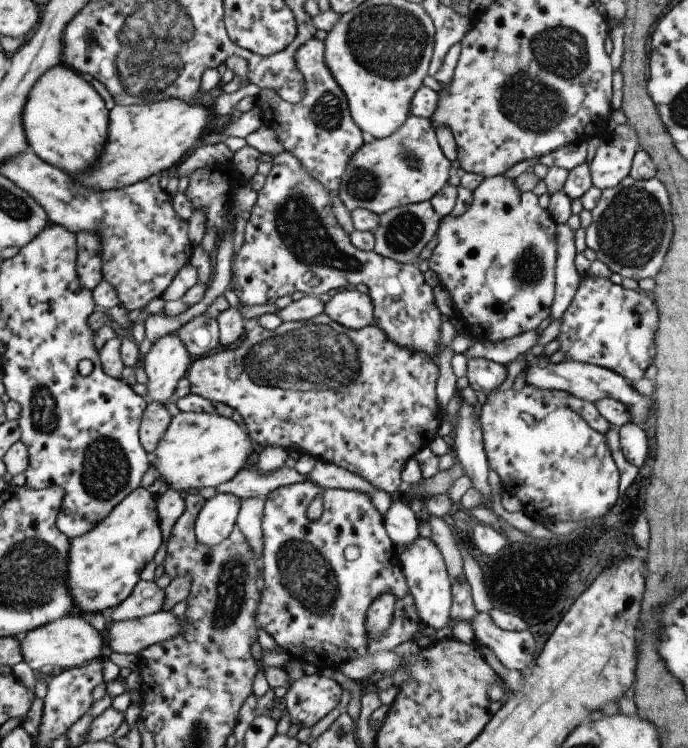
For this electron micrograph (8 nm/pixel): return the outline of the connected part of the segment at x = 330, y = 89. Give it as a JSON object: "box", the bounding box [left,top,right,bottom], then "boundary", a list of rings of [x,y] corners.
{"box":[255,38,367,192],"boundary":[[[314,38],[307,40],[295,52],[295,64],[305,82],[305,93],[299,104],[288,104],[273,90],[263,88],[255,96],[255,106],[261,114],[261,125],[275,132],[282,150],[299,160],[303,172],[325,192],[330,192],[339,188],[347,162],[367,137],[353,123],[345,96],[323,62],[323,52],[323,42]]]}

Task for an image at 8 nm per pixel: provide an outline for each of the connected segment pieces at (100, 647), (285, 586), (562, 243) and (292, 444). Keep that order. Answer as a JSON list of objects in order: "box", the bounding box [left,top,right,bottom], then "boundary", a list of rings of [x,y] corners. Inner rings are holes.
[{"box":[18,613,106,674],"boundary":[[[72,613],[21,634],[18,636],[21,661],[36,674],[44,665],[51,668],[59,666],[59,668],[71,669],[82,666],[88,660],[100,658],[106,653],[105,640],[88,624],[87,620],[87,617]]]},{"box":[255,481,422,672],"boundary":[[[300,481],[300,482],[297,482],[297,483],[292,483],[292,484],[289,484],[289,485],[285,485],[285,486],[281,486],[281,487],[278,487],[278,488],[277,488],[277,489],[276,489],[276,490],[273,490],[273,491],[272,491],[272,492],[269,492],[269,495],[267,495],[267,496],[266,496],[266,497],[265,497],[265,498],[263,498],[263,500],[264,500],[264,506],[263,506],[263,515],[262,515],[262,518],[261,518],[261,524],[260,524],[260,530],[261,530],[261,535],[262,535],[262,538],[263,538],[263,552],[261,552],[261,563],[262,563],[262,569],[261,569],[261,570],[260,570],[260,576],[261,576],[261,578],[263,578],[263,591],[262,591],[262,596],[261,596],[261,602],[260,602],[260,603],[259,603],[259,604],[258,604],[258,606],[257,606],[257,609],[256,609],[256,614],[255,614],[255,621],[256,621],[256,622],[259,622],[259,628],[261,628],[261,630],[263,630],[263,631],[264,631],[264,632],[265,632],[265,633],[266,633],[266,634],[267,634],[267,635],[268,635],[268,636],[269,636],[269,637],[270,637],[270,638],[271,638],[271,639],[272,639],[272,640],[273,640],[273,641],[274,641],[274,642],[275,642],[275,645],[276,645],[276,647],[278,647],[278,648],[281,648],[281,650],[283,650],[283,652],[285,652],[285,653],[286,653],[286,654],[287,654],[287,655],[288,655],[288,656],[289,656],[289,657],[290,657],[290,659],[292,659],[292,660],[295,660],[295,661],[298,661],[298,662],[299,662],[299,663],[301,663],[301,664],[303,664],[303,665],[304,665],[304,666],[305,666],[305,667],[306,667],[306,668],[308,668],[308,669],[309,669],[309,670],[310,670],[310,671],[311,671],[311,670],[313,670],[313,671],[317,671],[317,672],[322,672],[322,671],[323,671],[323,670],[325,670],[325,669],[333,669],[333,671],[335,671],[335,670],[338,670],[338,666],[341,666],[341,664],[345,664],[345,663],[347,663],[347,662],[350,662],[350,661],[351,661],[351,660],[355,660],[355,659],[358,659],[358,658],[364,658],[364,657],[366,657],[366,656],[371,656],[371,655],[373,655],[373,654],[378,654],[378,653],[384,653],[384,652],[385,652],[385,651],[393,651],[393,648],[395,648],[395,646],[397,646],[397,645],[398,645],[398,644],[401,644],[401,642],[406,642],[406,641],[412,641],[412,640],[414,640],[414,638],[415,638],[415,636],[416,636],[416,635],[417,635],[417,634],[418,634],[418,633],[419,633],[419,631],[420,631],[420,627],[421,627],[421,624],[422,624],[422,622],[421,622],[421,620],[419,620],[419,616],[417,616],[417,610],[415,610],[415,606],[413,606],[413,600],[411,600],[411,594],[409,594],[409,590],[407,590],[407,586],[406,586],[406,583],[405,583],[405,582],[404,582],[404,579],[403,579],[403,574],[402,574],[402,573],[401,573],[401,564],[400,564],[400,563],[399,563],[399,558],[398,558],[398,556],[397,556],[397,554],[395,554],[395,552],[394,552],[394,548],[393,548],[393,544],[392,544],[392,543],[391,543],[391,542],[389,542],[389,538],[387,538],[387,534],[385,534],[385,528],[384,528],[384,527],[383,527],[383,524],[382,524],[382,516],[381,516],[381,515],[380,515],[380,514],[379,514],[379,512],[378,512],[378,511],[377,511],[377,510],[376,510],[376,509],[375,509],[375,506],[373,506],[373,502],[371,502],[371,498],[369,498],[369,496],[365,496],[365,492],[357,492],[357,490],[344,490],[344,489],[329,489],[329,488],[327,488],[327,489],[324,489],[324,490],[323,490],[323,491],[322,491],[322,492],[321,492],[321,491],[322,491],[322,489],[321,489],[321,488],[319,488],[319,486],[318,486],[318,485],[317,485],[317,484],[314,484],[314,483],[313,483],[313,482],[310,482],[310,481],[303,481],[303,482],[301,482],[301,481]],[[320,492],[321,492],[321,498],[322,498],[322,512],[321,512],[321,516],[319,516],[319,518],[317,518],[317,520],[309,520],[309,518],[307,518],[307,514],[306,514],[306,512],[307,512],[307,506],[309,506],[309,504],[310,504],[310,502],[311,502],[311,501],[312,501],[312,500],[313,500],[313,499],[314,499],[314,498],[315,498],[315,497],[316,497],[316,496],[317,496],[317,495],[318,495],[318,494],[319,494],[319,493],[320,493]],[[349,545],[351,545],[351,546],[353,546],[353,548],[357,548],[357,558],[355,558],[355,560],[347,560],[347,558],[345,558],[345,548],[347,548],[347,546],[349,546]],[[381,594],[391,594],[391,596],[393,596],[393,598],[395,598],[395,602],[393,602],[393,618],[391,618],[391,624],[389,624],[389,626],[387,626],[387,630],[385,630],[385,634],[383,634],[383,636],[377,636],[377,638],[371,638],[371,636],[369,636],[369,634],[367,634],[367,630],[365,630],[365,614],[367,614],[367,608],[369,608],[369,606],[371,606],[371,602],[373,602],[373,600],[375,600],[375,598],[377,598],[377,596],[381,596]]]},{"box":[549,223,579,322],"boundary":[[[557,223],[555,231],[554,294],[549,308],[550,322],[561,318],[579,285],[579,276],[573,264],[576,255],[574,231],[566,223]]]},{"box":[185,312,441,497],"boundary":[[[325,312],[305,321],[282,321],[273,332],[267,332],[266,339],[263,334],[261,340],[257,340],[257,338],[253,340],[249,336],[253,324],[255,324],[255,320],[245,320],[245,334],[243,332],[240,344],[235,350],[223,350],[215,352],[213,355],[193,358],[185,375],[189,382],[190,393],[201,396],[211,403],[224,404],[239,413],[256,449],[277,446],[277,448],[288,451],[289,448],[297,448],[301,455],[307,454],[317,461],[331,463],[347,470],[347,472],[353,472],[353,474],[361,476],[363,480],[367,480],[375,490],[383,490],[385,494],[392,497],[397,496],[403,490],[400,480],[401,468],[407,460],[410,460],[421,448],[428,446],[429,442],[436,437],[441,422],[441,411],[435,397],[438,368],[434,359],[423,352],[416,352],[411,348],[401,348],[399,344],[393,344],[393,340],[387,338],[374,323],[358,330],[350,330],[337,322],[330,321]]]}]

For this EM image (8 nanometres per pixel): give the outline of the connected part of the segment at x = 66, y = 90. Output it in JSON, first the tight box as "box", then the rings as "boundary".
{"box":[21,63,107,172],"boundary":[[[60,63],[43,72],[27,96],[21,121],[33,152],[63,172],[87,172],[103,152],[107,140],[107,108],[99,94],[78,73]]]}

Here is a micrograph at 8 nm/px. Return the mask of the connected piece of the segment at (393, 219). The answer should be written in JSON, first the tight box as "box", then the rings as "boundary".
{"box":[371,201,439,264],"boundary":[[[428,201],[396,207],[379,214],[379,224],[371,230],[375,240],[373,252],[400,264],[413,263],[419,252],[436,234],[439,216]]]}

